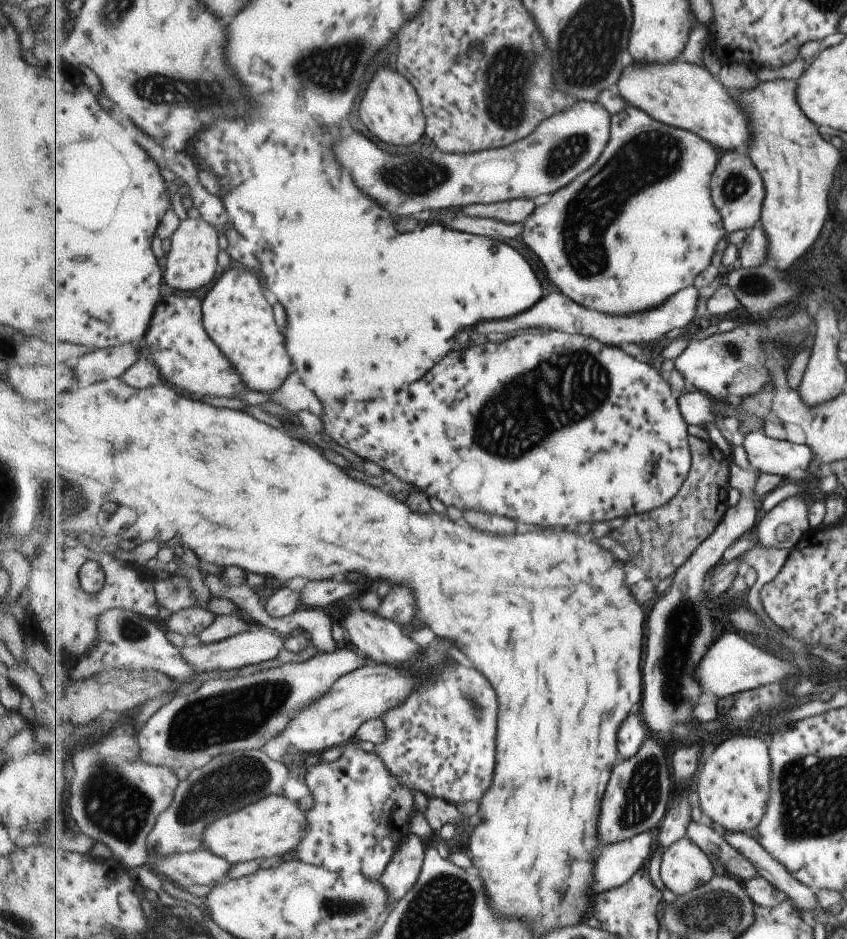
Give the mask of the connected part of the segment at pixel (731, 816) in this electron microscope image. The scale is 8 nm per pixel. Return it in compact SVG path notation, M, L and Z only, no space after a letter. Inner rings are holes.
M755 734L733 736L719 743L705 760L702 770L697 774L696 791L701 812L715 826L742 833L759 828L772 796L769 751L767 744L762 738L755 738Z

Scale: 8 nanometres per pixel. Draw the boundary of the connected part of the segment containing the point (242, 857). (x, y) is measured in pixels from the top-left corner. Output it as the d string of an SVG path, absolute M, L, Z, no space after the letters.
M274 794L210 824L204 832L204 846L226 858L230 864L275 856L288 858L307 834L307 809L287 795Z

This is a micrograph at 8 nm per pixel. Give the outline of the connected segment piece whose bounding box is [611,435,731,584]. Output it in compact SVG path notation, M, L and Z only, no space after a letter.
M692 435L689 440L692 467L677 496L655 511L630 516L622 525L614 527L611 534L619 542L621 554L627 554L631 568L637 568L637 576L651 579L655 584L663 578L673 577L677 569L713 534L716 526L728 514L731 459L710 440Z

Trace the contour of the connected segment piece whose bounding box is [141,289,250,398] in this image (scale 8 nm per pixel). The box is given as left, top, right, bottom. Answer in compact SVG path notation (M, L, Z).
M167 291L156 306L152 323L142 341L144 353L159 367L163 380L175 384L179 390L187 390L199 396L231 398L247 394L250 388L245 384L236 366L228 359L222 348L203 328L202 301L195 296L181 296Z

